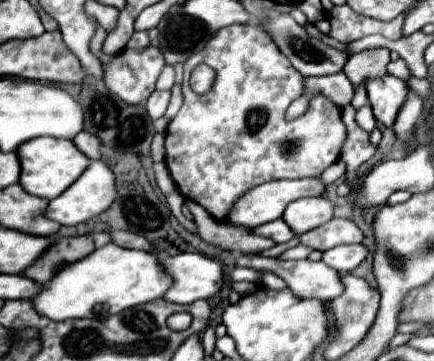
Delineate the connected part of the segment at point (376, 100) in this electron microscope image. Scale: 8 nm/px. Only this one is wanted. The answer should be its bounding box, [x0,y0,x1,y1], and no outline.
[366,74,406,126]

